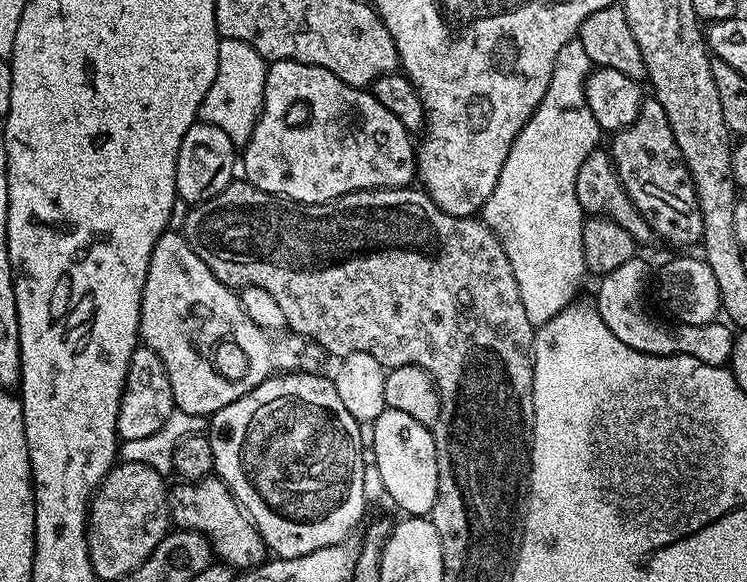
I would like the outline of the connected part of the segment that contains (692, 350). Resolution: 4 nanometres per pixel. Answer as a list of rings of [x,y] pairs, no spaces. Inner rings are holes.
[[[636,254],[629,261],[622,262],[616,270],[599,277],[600,289],[596,292],[594,303],[602,322],[606,322],[617,338],[626,342],[626,346],[639,352],[648,352],[651,356],[687,354],[710,366],[727,365],[730,357],[727,351],[711,352],[708,349],[712,344],[712,336],[707,327],[679,322],[667,324],[664,320],[655,320],[644,309],[644,283],[648,280],[648,264],[641,256]]]

